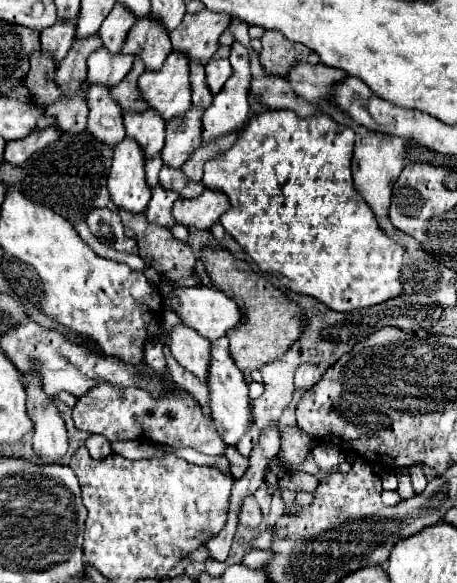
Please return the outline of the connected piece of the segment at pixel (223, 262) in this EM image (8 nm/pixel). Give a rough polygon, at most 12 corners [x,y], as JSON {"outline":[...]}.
{"outline":[[206,248],[212,282],[240,306],[228,332],[248,374],[302,336],[302,308],[226,248]]}

